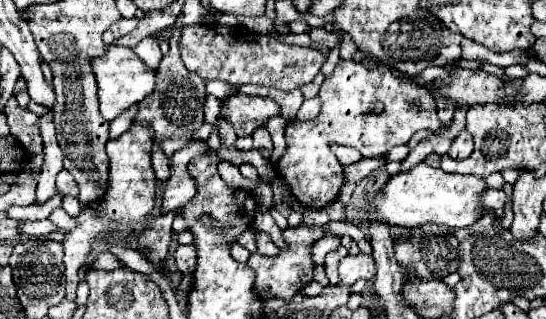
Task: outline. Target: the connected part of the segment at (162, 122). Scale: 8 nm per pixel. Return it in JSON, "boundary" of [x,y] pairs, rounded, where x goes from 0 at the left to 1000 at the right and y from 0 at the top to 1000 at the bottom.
{"boundary":[[[322,69],[315,82],[315,107],[311,107],[311,163],[297,182],[293,213],[286,219],[286,276],[278,288],[278,301],[267,301],[267,313],[260,313],[253,326],[253,357],[245,389],[264,389],[275,395],[286,420],[286,445],[297,451],[297,464],[304,470],[308,489],[315,489],[326,464],[341,458],[352,439],[352,420],[363,395],[370,395],[374,382],[374,313],[377,313],[377,263],[374,251],[366,251],[366,238],[359,238],[359,226],[344,226],[337,213],[337,194],[330,188],[330,100],[337,94],[337,82],[330,69]]]}

